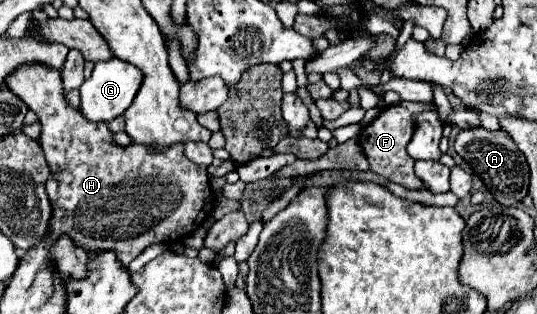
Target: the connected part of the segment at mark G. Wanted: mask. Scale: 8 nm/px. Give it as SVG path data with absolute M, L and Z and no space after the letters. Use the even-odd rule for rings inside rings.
M114 58L106 60L106 62L98 62L94 66L92 76L88 80L84 80L84 84L80 86L80 112L82 112L82 116L92 122L110 122L116 116L124 114L140 88L140 80L142 80L140 70L128 62L114 60Z

